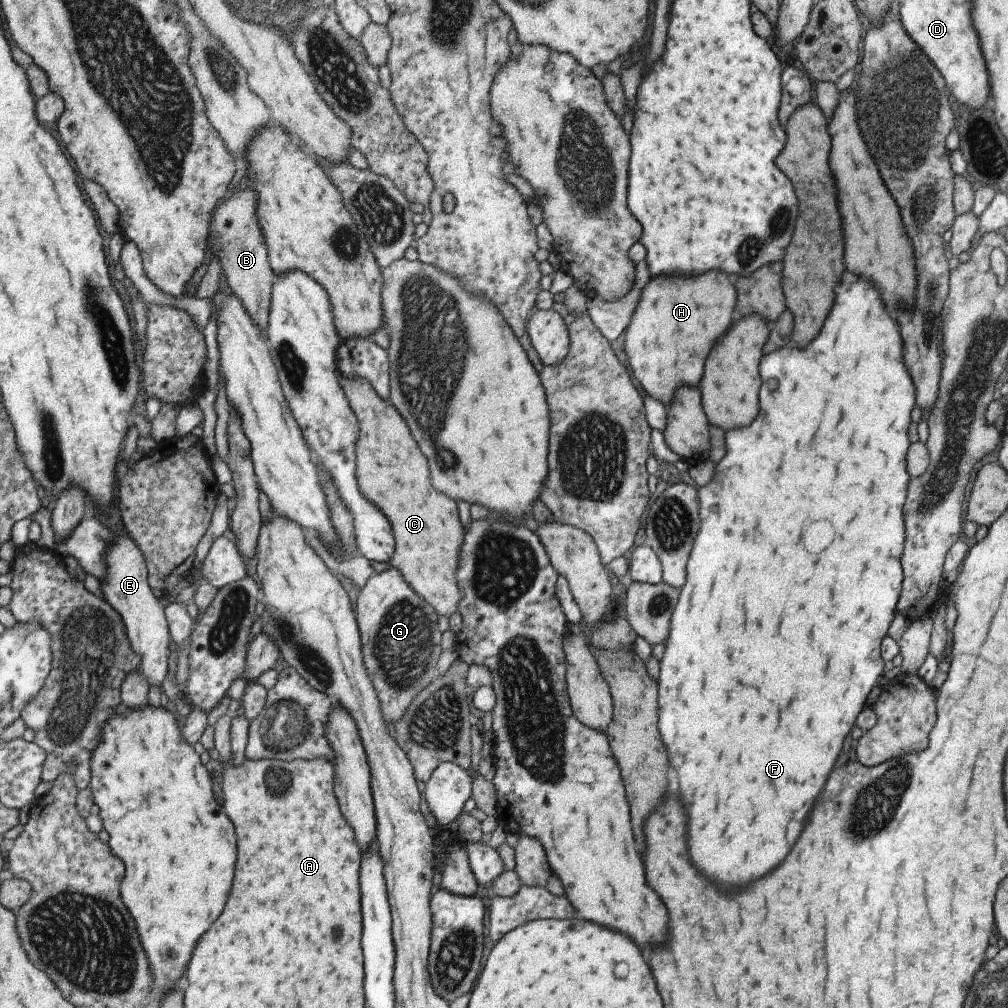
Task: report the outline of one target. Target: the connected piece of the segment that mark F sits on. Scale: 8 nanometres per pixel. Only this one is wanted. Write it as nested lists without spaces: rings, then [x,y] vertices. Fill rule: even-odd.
[[[857,278],[847,282],[847,280],[841,280],[835,288],[835,300],[833,300],[833,308],[827,312],[827,318],[823,320],[823,326],[819,330],[819,334],[809,342],[809,346],[805,348],[797,348],[797,346],[783,346],[779,350],[773,350],[769,354],[763,354],[763,358],[759,360],[759,376],[761,376],[761,388],[759,388],[759,410],[757,410],[757,418],[745,426],[745,428],[735,428],[735,430],[729,430],[725,432],[725,454],[723,458],[715,464],[713,468],[713,476],[711,480],[701,486],[697,490],[699,494],[699,530],[697,530],[697,536],[695,536],[695,542],[693,542],[693,548],[689,550],[689,558],[687,558],[687,578],[685,578],[685,584],[683,588],[679,590],[679,598],[677,598],[677,606],[671,614],[671,620],[669,620],[668,633],[666,641],[664,642],[663,654],[660,658],[658,677],[656,678],[657,685],[657,702],[659,708],[657,708],[657,716],[659,716],[659,734],[661,734],[661,740],[669,752],[669,764],[677,776],[677,794],[687,810],[687,836],[689,836],[689,858],[695,862],[695,866],[699,866],[699,870],[709,878],[713,880],[719,888],[723,890],[731,890],[735,886],[743,886],[759,876],[763,876],[765,872],[769,872],[771,868],[775,868],[783,856],[789,852],[791,844],[795,842],[801,826],[803,826],[803,820],[805,816],[809,814],[809,808],[811,808],[811,802],[815,800],[817,792],[821,790],[823,786],[823,778],[827,778],[827,774],[831,772],[833,764],[835,764],[835,758],[841,750],[841,744],[849,732],[849,728],[853,726],[859,710],[863,708],[865,704],[865,698],[867,694],[871,692],[871,688],[875,686],[875,680],[879,678],[879,674],[883,674],[886,671],[887,666],[883,668],[883,660],[879,656],[879,644],[887,632],[887,626],[891,624],[893,620],[893,614],[895,614],[895,606],[897,606],[897,596],[899,596],[899,584],[901,584],[901,568],[899,568],[899,556],[901,556],[901,550],[903,550],[903,502],[905,502],[905,488],[907,488],[907,480],[909,480],[909,474],[905,470],[905,452],[907,452],[907,446],[909,446],[909,440],[907,440],[907,428],[909,428],[909,412],[913,410],[915,406],[915,388],[911,384],[911,378],[903,366],[903,344],[901,344],[901,336],[897,332],[897,322],[891,318],[891,314],[887,312],[885,304],[881,302],[879,298],[879,292],[875,290],[875,286],[871,286],[871,282],[863,280],[863,278]],[[733,810],[739,810],[739,814],[743,818],[751,818],[749,822],[735,822],[733,818]]]

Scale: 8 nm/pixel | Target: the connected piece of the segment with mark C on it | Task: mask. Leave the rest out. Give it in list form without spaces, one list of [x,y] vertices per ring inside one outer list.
[[[337,371],[337,374],[339,374],[339,386],[343,388],[359,426],[357,444],[355,444],[355,482],[363,498],[379,506],[381,514],[389,520],[394,537],[394,552],[387,562],[391,562],[391,566],[399,570],[405,583],[433,608],[437,616],[449,618],[457,612],[457,606],[461,600],[455,572],[459,566],[459,544],[463,538],[463,530],[461,530],[455,502],[431,486],[427,460],[421,456],[403,418],[397,414],[395,408],[387,401],[383,402],[363,378],[353,378],[353,376],[347,378],[340,371]]]

